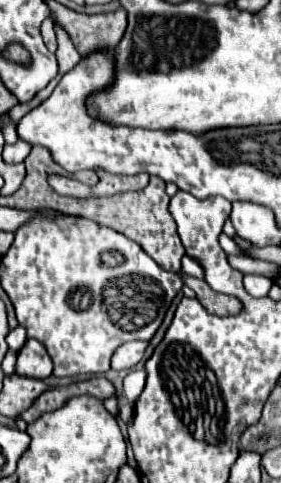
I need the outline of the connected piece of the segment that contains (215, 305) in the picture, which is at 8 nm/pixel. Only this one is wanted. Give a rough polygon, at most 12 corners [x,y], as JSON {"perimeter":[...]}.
{"perimeter":[[182,276],[210,314],[232,316],[242,302],[214,292],[206,280]]}

